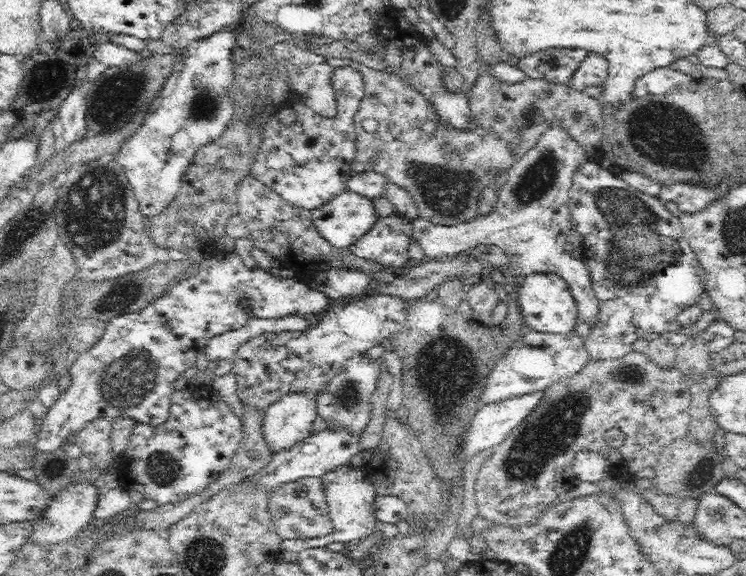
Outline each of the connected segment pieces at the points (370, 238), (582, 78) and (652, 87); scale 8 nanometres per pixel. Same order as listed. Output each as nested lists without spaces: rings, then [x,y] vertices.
[[[394,214],[377,218],[370,230],[349,246],[347,255],[350,258],[359,257],[359,262],[365,258],[366,260],[373,260],[375,263],[382,264],[386,269],[393,269],[398,272],[410,260],[410,246],[414,242],[411,236],[412,223],[403,215]]]
[[[590,53],[589,56],[580,63],[572,77],[563,83],[565,88],[583,92],[589,86],[604,85],[607,80],[606,60],[598,54]]]
[[[670,66],[660,67],[640,76],[629,97],[636,99],[647,95],[665,95],[676,90],[683,90],[689,81],[688,75],[670,69]]]

